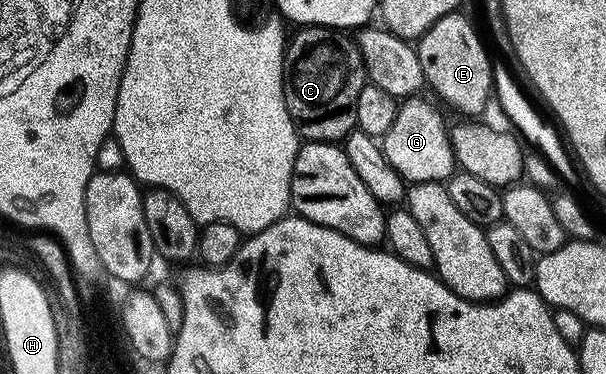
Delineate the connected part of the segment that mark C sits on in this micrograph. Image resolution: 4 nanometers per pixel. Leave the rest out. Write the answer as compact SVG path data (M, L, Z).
M305 27L297 32L293 39L291 36L286 47L286 55L290 62L287 64L284 77L284 100L290 109L290 117L294 121L301 140L309 143L343 144L345 142L343 139L350 138L352 131L357 130L358 97L362 89L369 86L368 70L360 52L360 44L345 32L331 27Z

